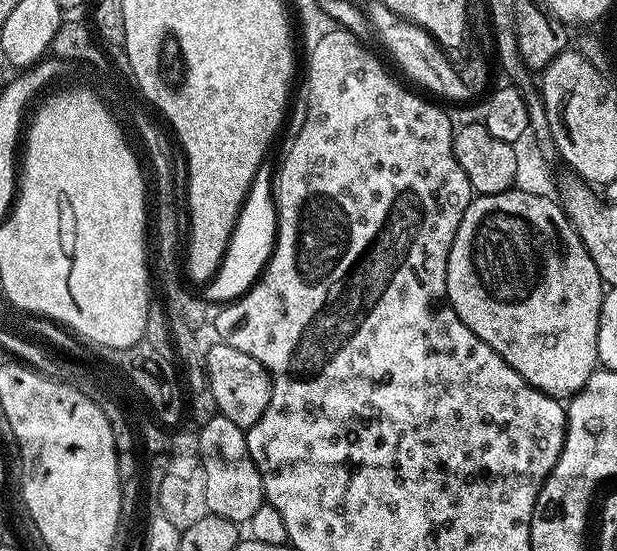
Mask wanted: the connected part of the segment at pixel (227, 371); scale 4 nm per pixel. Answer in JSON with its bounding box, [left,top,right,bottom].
[206,340,272,428]

